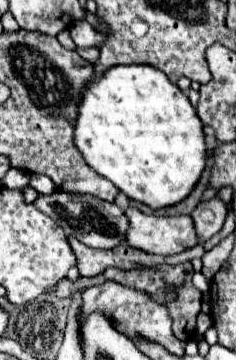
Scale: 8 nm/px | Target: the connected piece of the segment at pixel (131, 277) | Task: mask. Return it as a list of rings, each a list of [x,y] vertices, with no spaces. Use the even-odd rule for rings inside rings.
[[[189,262],[185,264],[177,264],[177,266],[171,266],[171,264],[163,264],[159,268],[141,268],[141,270],[105,270],[103,274],[99,274],[95,277],[81,277],[79,281],[72,282],[69,278],[63,278],[57,282],[57,286],[51,286],[51,290],[47,290],[51,296],[61,296],[61,298],[69,298],[75,290],[85,291],[87,288],[99,284],[103,284],[107,280],[115,280],[123,286],[129,286],[133,290],[143,290],[149,298],[153,298],[157,304],[163,304],[167,310],[169,310],[169,316],[173,320],[173,334],[175,338],[181,338],[181,340],[187,340],[193,332],[195,332],[195,322],[197,322],[197,316],[201,312],[201,292],[191,284],[191,276],[193,276],[193,266]]]

